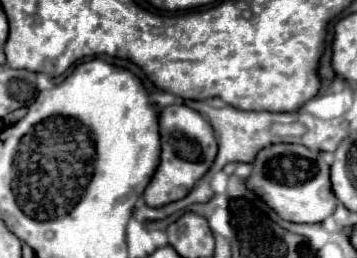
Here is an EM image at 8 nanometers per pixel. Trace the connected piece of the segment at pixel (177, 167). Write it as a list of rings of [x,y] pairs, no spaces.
[[[169,105],[159,111],[159,135],[161,135],[161,161],[149,181],[143,199],[149,207],[161,207],[185,197],[195,183],[209,171],[217,155],[217,139],[213,127],[203,115],[187,105]]]

